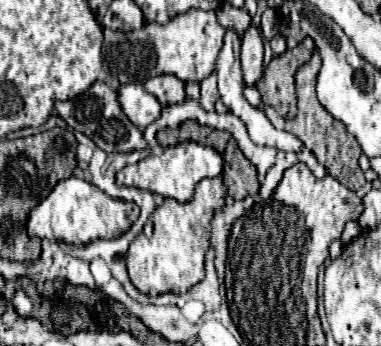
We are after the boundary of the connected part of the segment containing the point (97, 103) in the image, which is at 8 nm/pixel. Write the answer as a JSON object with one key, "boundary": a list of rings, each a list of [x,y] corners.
{"boundary":[[[95,82],[85,92],[85,96],[81,94],[73,100],[55,102],[55,110],[73,130],[89,136],[105,152],[131,152],[131,150],[145,148],[145,140],[143,140],[139,128],[129,122],[129,118],[121,112],[121,106],[115,100],[117,100],[115,90],[111,90],[105,82]]]}

